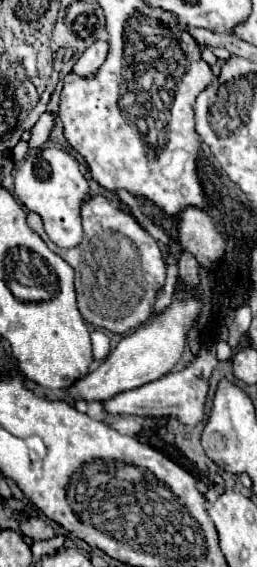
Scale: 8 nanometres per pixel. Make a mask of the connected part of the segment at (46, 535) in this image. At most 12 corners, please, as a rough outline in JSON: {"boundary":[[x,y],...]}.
{"boundary":[[41,516],[19,520],[17,530],[33,540],[55,536]]}

